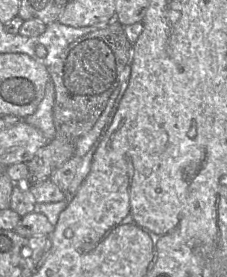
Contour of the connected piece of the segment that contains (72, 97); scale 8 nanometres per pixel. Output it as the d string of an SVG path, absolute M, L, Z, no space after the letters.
M114 19L103 28L72 42L55 62L47 67L55 89L53 120L56 135L26 163L26 187L43 183L74 156L76 141L93 128L113 91L117 86L120 89L121 73L127 64L131 64L132 46L125 35L124 26Z

